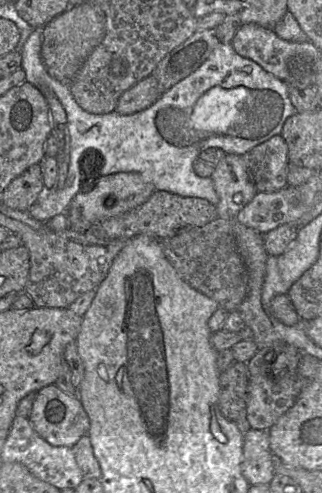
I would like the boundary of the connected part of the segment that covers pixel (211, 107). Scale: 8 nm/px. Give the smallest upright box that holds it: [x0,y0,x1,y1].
[19,28,296,222]

